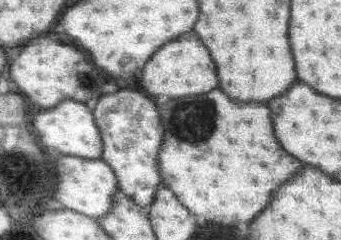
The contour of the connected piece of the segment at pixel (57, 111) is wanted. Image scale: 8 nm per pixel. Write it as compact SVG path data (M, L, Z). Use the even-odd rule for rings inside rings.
M68 99L57 103L56 106L39 111L33 117L33 127L37 130L37 137L45 147L53 147L63 155L85 159L99 159L103 157L102 136L96 124L93 111L83 102Z

